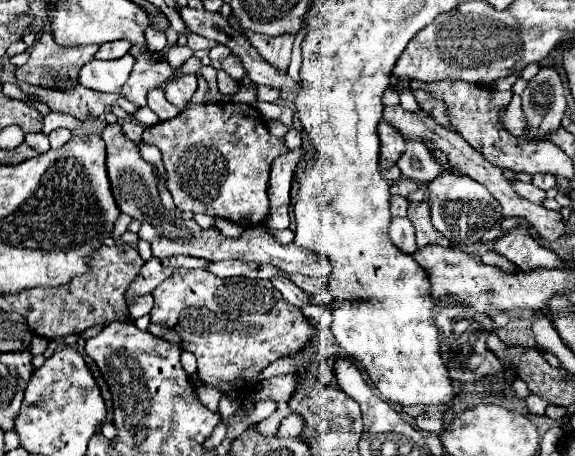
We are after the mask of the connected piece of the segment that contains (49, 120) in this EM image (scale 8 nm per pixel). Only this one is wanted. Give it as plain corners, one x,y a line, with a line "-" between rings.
49,112
43,120
43,132
49,134
51,130
55,128
69,128
69,130
75,130
83,126
83,120
77,120
75,116
71,114
65,114
65,112

